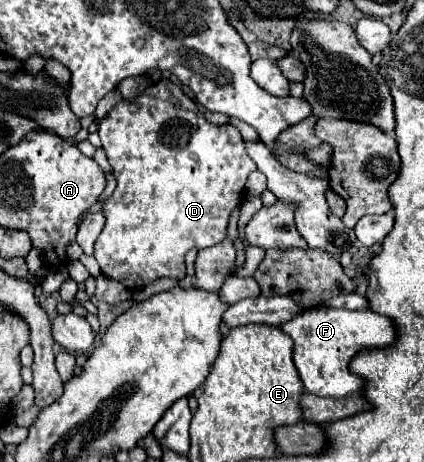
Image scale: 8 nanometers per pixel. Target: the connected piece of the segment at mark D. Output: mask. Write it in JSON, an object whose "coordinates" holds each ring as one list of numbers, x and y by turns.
{"coordinates":[[159,82,159,84,151,86,151,88,147,88,133,102,121,100,107,116,107,148,103,148,103,150,107,152,107,160,109,160,109,164,113,168,113,176,117,180,117,188,115,188,113,196,109,196,107,202,103,204,103,214,107,216,107,224,105,224,103,232,99,234,99,238,95,242,95,260,99,262,101,272,105,276,123,282,127,288,135,288,139,284,149,284,149,282,153,282,157,278,163,278,163,276,167,276,167,278,183,278,187,274,187,270,185,270,185,254,191,248,199,248,201,250,201,248,207,248,207,246,215,246,227,236,229,216,231,216,233,208,243,198,243,186,247,182,247,176,255,170,255,162,247,156,239,130,233,128,231,124,225,124,225,126,209,124,205,120,205,116,201,114,201,110,197,108,197,104,191,98,187,98,171,82]]}

